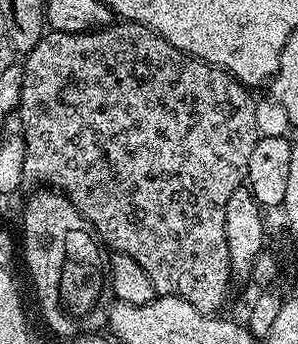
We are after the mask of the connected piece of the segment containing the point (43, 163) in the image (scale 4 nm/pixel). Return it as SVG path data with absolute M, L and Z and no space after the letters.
M115 22L107 28L95 28L93 32L64 34L47 31L42 41L25 53L26 64L21 65L22 89L16 109L16 120L22 123L22 140L26 143L26 153L22 156L22 172L34 186L49 186L67 196L80 210L80 214L93 226L99 241L107 249L128 254L144 266L144 274L152 278L152 286L159 297L175 296L191 304L194 311L203 314L218 314L226 300L230 288L230 251L228 238L224 234L226 203L237 188L246 184L248 158L260 135L258 129L258 108L254 105L251 89L239 82L231 72L225 72L214 64L197 60L172 46L159 32L154 32L143 24Z

